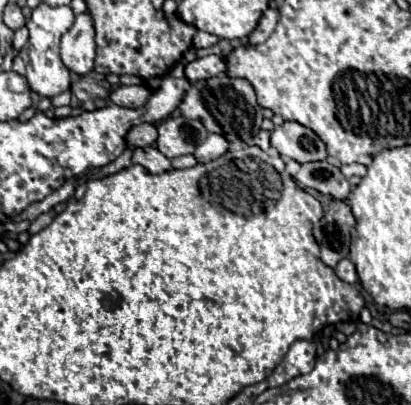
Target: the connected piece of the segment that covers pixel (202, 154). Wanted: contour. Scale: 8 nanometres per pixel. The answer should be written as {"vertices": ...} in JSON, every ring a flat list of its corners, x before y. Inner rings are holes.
{"vertices":[[210,134,194,152,198,162,210,162,220,158,230,148,230,142,222,134]]}

